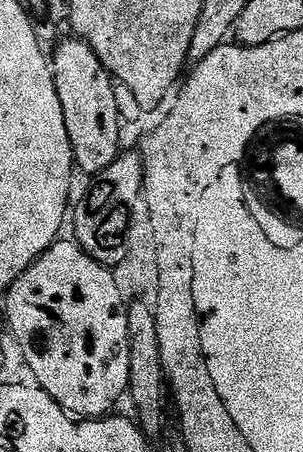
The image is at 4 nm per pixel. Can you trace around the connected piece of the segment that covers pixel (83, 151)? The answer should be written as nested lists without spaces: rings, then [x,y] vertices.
[[[62,40],[51,53],[53,82],[63,103],[63,119],[71,139],[73,159],[78,170],[90,175],[102,173],[122,152],[121,109],[113,90],[115,78],[108,73],[95,51],[82,40]]]

